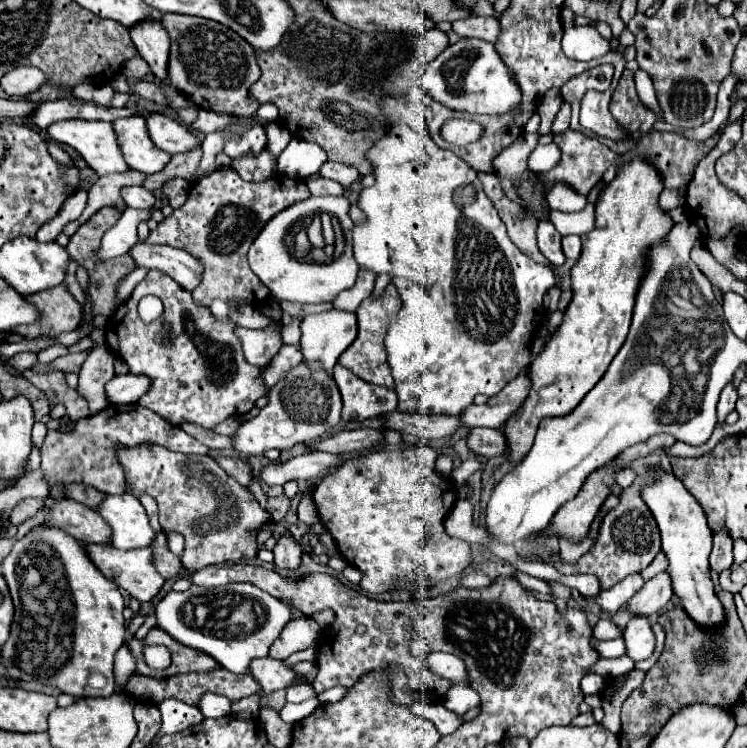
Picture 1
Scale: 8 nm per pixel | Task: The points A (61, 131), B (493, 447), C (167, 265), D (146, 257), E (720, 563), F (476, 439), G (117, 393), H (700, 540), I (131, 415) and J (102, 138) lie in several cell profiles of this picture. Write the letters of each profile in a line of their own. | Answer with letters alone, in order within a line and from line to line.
A J
B F
C D
E
G
H
I

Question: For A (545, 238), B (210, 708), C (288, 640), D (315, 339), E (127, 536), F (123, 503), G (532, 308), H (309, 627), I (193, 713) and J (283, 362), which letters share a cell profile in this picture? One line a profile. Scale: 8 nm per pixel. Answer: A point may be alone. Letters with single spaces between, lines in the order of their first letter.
A
B
C H
D
E F
G
I
J

